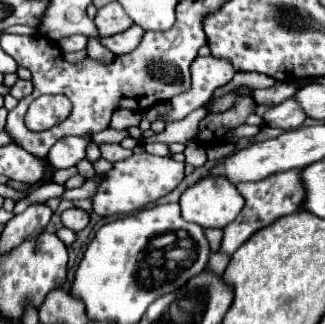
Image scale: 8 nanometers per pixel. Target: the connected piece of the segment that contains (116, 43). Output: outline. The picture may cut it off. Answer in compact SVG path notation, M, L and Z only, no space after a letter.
M132 25L128 31L124 33L118 33L118 35L112 35L112 37L104 37L100 39L100 43L104 47L108 47L114 55L124 55L124 53L130 53L138 47L138 43L142 41L144 37L144 29L138 27L138 25Z

